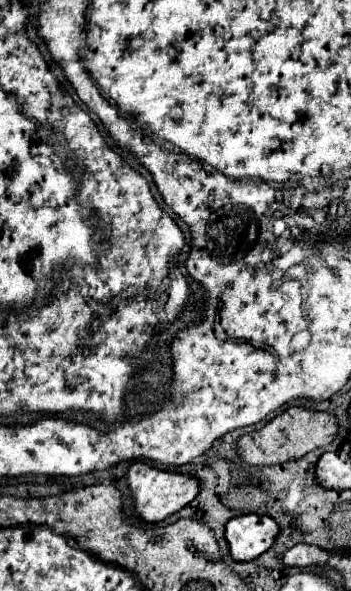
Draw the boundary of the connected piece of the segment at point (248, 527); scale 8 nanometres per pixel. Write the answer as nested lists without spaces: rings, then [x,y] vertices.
[[[257,514],[235,516],[225,526],[229,554],[235,562],[255,560],[259,554],[271,548],[277,534],[279,526],[271,518]]]

